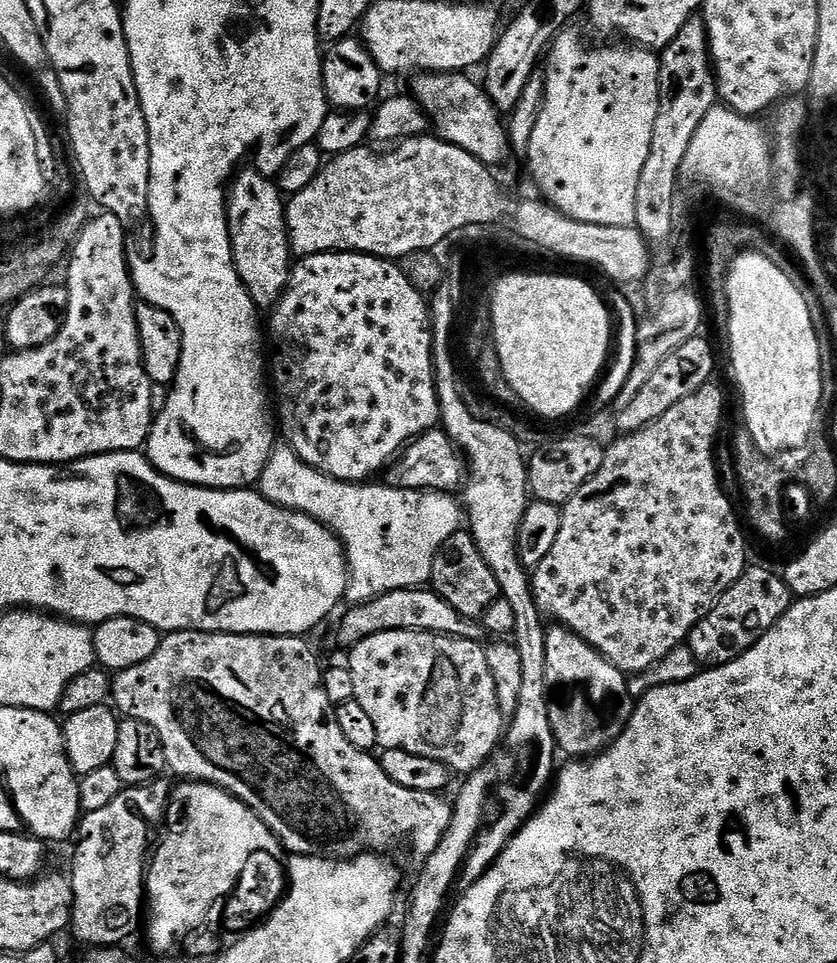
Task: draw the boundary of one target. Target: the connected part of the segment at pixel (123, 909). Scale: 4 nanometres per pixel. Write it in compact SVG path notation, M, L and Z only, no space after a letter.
M161 778L152 781L147 786L128 786L118 794L118 798L114 798L114 802L102 806L102 810L94 810L93 812L84 812L82 819L78 825L78 837L80 841L76 844L76 857L72 860L72 872L70 871L70 879L72 881L72 922L71 931L76 931L78 939L84 943L84 946L120 946L125 943L124 939L131 934L136 928L136 923L142 920L142 905L146 900L146 857L150 852L150 844L148 848L148 820L156 820L160 816L160 800L167 801L170 796L170 784L168 788L167 779Z

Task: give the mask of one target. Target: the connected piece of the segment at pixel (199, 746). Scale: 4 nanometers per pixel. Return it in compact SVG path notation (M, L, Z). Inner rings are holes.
M170 632L161 639L158 650L146 658L146 662L138 662L138 666L130 666L126 670L115 673L112 681L111 703L121 717L138 722L146 722L154 726L162 746L166 750L166 762L171 771L176 771L180 778L192 782L213 784L215 788L223 788L234 798L238 798L258 818L262 818L265 826L280 839L285 853L292 856L321 856L324 860L351 860L361 854L388 854L405 840L412 847L412 852L420 862L434 854L438 844L442 842L447 828L451 825L453 805L444 801L438 792L419 792L406 790L406 786L398 786L382 770L379 759L373 753L359 752L346 742L338 727L336 709L326 698L324 685L325 669L316 661L316 652L307 644L304 636L270 636L267 634L233 634L230 632Z

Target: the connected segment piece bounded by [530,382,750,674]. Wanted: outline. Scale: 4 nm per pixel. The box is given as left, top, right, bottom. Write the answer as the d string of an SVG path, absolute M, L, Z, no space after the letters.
M716 382L703 384L697 392L690 394L690 398L682 398L678 406L672 406L662 414L650 426L621 435L620 440L616 440L611 445L607 445L604 461L598 470L570 498L568 504L563 505L560 513L560 529L558 539L550 550L546 558L531 573L532 596L536 604L540 607L541 613L545 617L553 616L557 625L563 626L569 632L582 637L591 648L596 648L619 670L625 674L632 672L648 672L655 664L660 664L679 644L683 645L688 639L688 635L714 610L718 598L738 582L738 578L744 573L744 569L749 567L748 544L744 541L744 532L740 529L740 520L736 517L736 512L732 509L732 504L728 501L726 493L720 489L720 476L716 473L716 452L712 447L716 444L716 435L720 432L720 423L724 420L724 392L716 385Z

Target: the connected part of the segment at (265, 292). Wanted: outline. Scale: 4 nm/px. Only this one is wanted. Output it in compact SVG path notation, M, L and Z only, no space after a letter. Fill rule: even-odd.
M255 167L242 172L231 181L226 196L232 261L257 309L271 310L284 295L294 263L292 250L288 246L286 200L275 179L263 176Z

